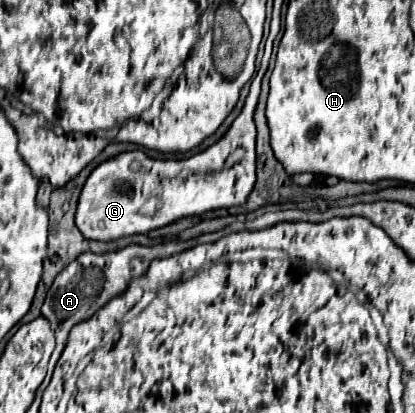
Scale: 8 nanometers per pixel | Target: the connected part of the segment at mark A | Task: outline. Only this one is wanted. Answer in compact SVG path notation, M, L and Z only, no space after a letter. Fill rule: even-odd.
M233 224L233 226L227 226L219 232L211 232L211 234L201 234L193 240L187 240L187 242L165 242L165 244L159 244L159 246L153 246L153 248L147 248L147 246L139 246L139 244L131 244L123 250L117 250L117 252L109 252L109 254L93 254L93 252L83 252L79 254L53 282L53 286L49 288L47 292L47 298L45 298L45 304L43 304L43 316L51 322L51 330L55 332L55 338L57 338L57 348L53 352L53 358L57 360L61 356L61 352L65 350L65 344L67 344L67 336L71 332L71 328L79 322L85 322L91 318L93 312L97 312L99 308L103 308L109 300L121 296L133 278L141 278L147 274L147 268L153 260L157 258L169 258L169 256L175 256L179 252L185 252L197 244L205 244L205 242L217 242L219 238L227 236L227 234L233 234L233 232L239 232L241 230L241 224Z

